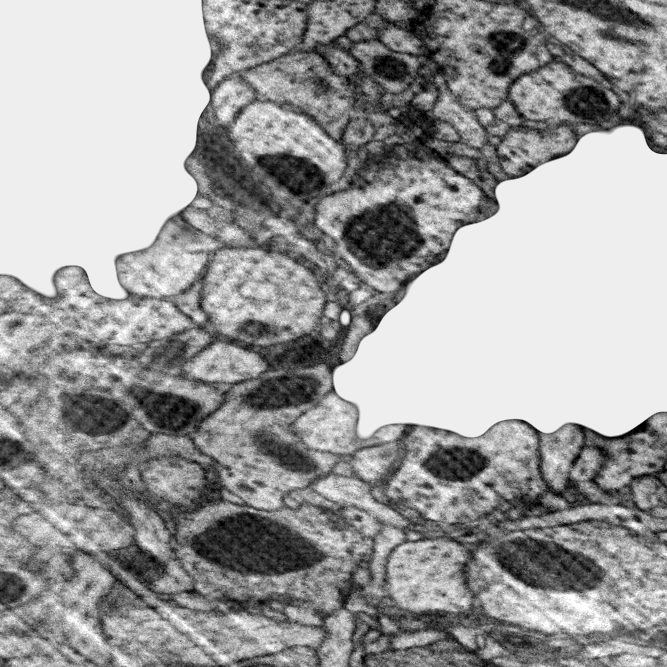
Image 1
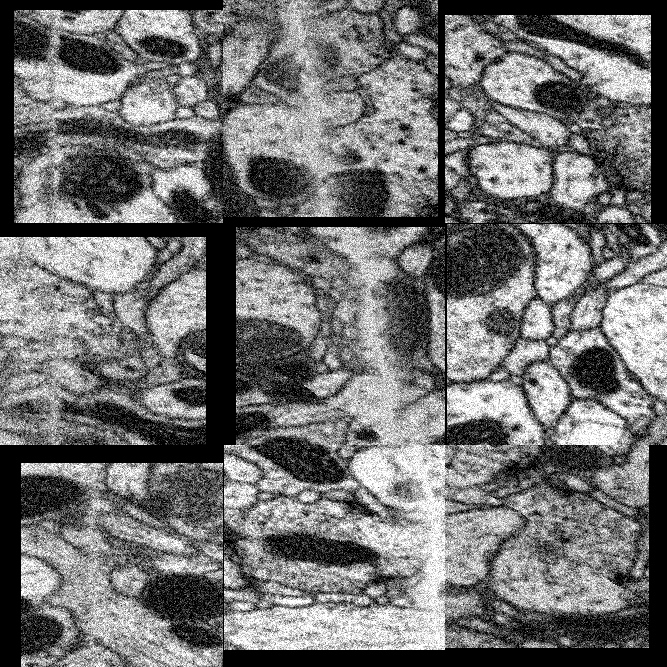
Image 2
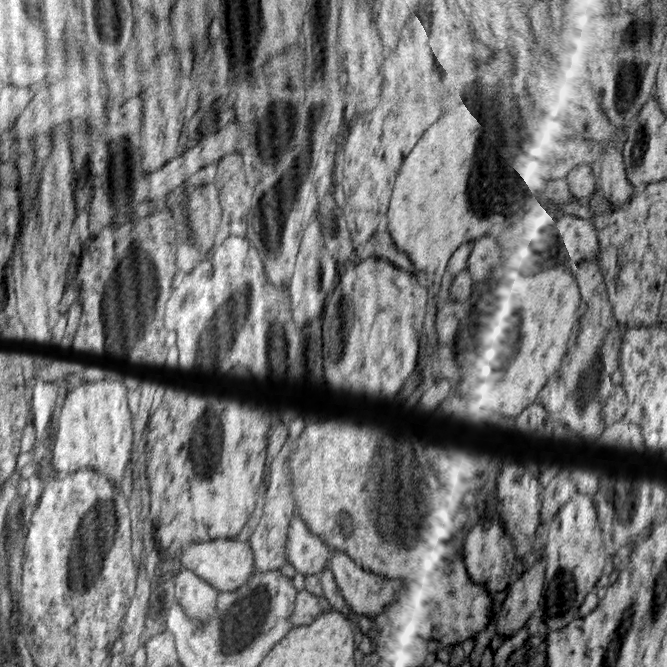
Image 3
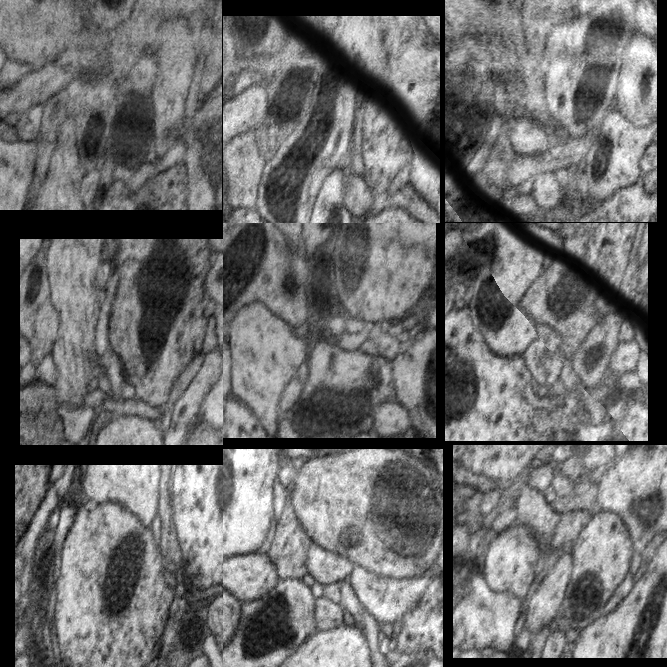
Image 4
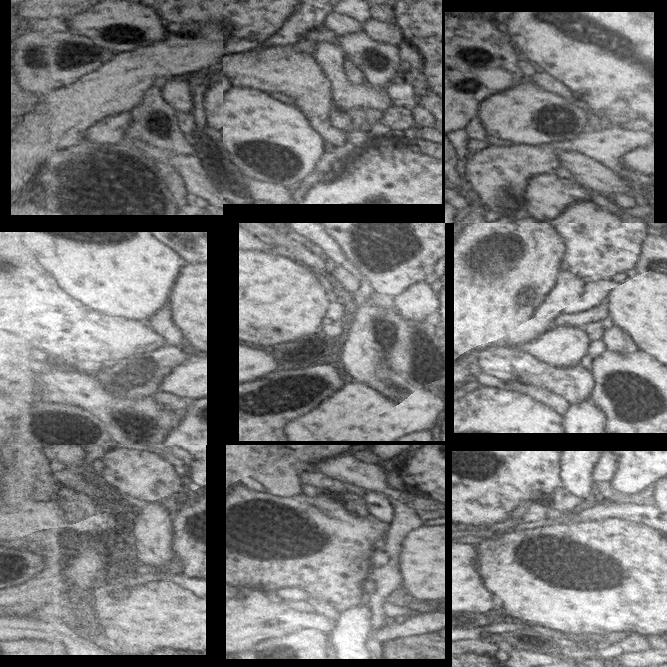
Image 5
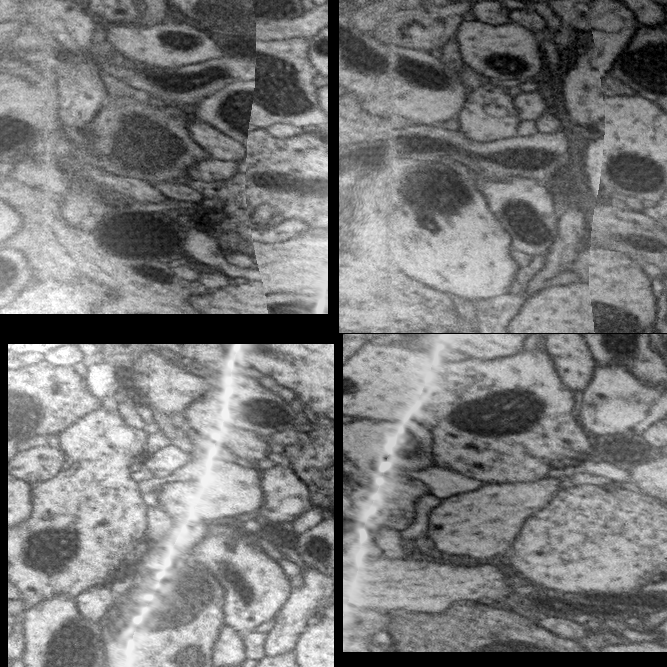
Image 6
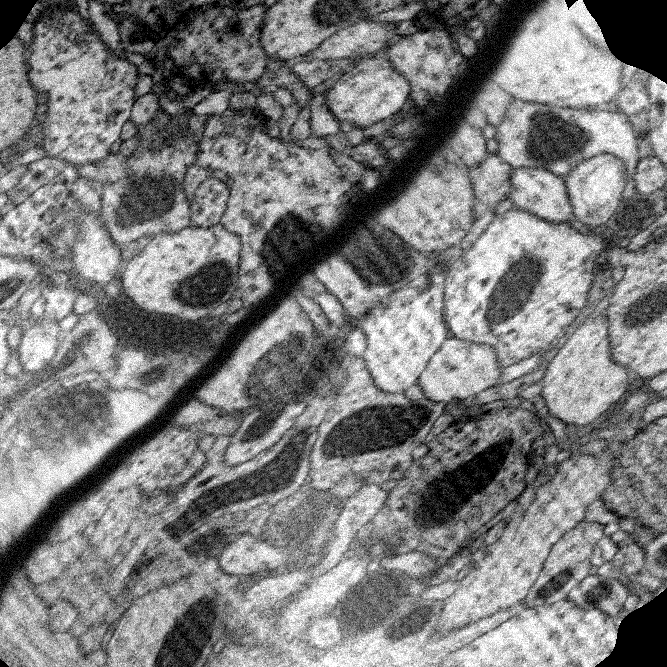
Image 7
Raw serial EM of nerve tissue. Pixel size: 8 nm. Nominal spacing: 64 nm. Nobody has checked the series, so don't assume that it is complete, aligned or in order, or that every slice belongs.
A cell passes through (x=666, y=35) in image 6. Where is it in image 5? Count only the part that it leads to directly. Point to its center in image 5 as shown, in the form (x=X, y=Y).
(x=284, y=69)

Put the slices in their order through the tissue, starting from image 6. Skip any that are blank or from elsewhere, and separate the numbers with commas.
6, 2, 7, 4, 3, 1, 5

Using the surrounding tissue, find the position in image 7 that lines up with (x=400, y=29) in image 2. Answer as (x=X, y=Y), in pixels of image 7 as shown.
(x=185, y=98)

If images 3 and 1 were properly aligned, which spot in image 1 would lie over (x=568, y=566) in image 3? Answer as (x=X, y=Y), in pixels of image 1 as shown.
(x=563, y=97)

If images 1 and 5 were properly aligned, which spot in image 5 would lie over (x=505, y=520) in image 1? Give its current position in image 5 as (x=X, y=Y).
(x=527, y=520)

